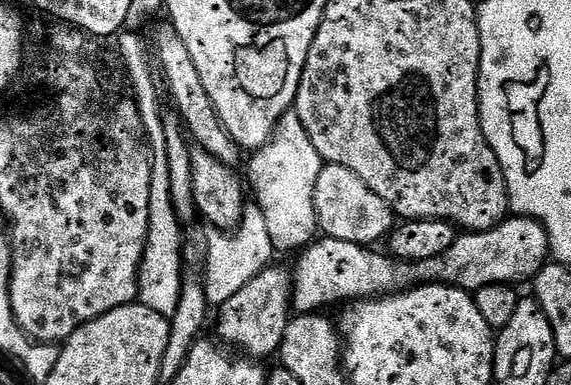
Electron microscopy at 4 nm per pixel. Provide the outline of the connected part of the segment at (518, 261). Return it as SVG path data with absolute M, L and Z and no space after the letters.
M511 216L495 229L487 233L463 232L455 236L452 247L436 259L423 261L397 262L385 252L373 253L373 248L356 243L344 243L344 239L332 239L323 236L301 250L298 266L292 269L292 309L298 315L314 315L326 311L329 305L338 305L341 301L365 302L367 299L381 299L403 291L416 289L421 285L452 285L467 291L477 291L489 285L513 285L518 281L529 282L542 272L548 261L550 245L546 233L537 221L528 217Z

